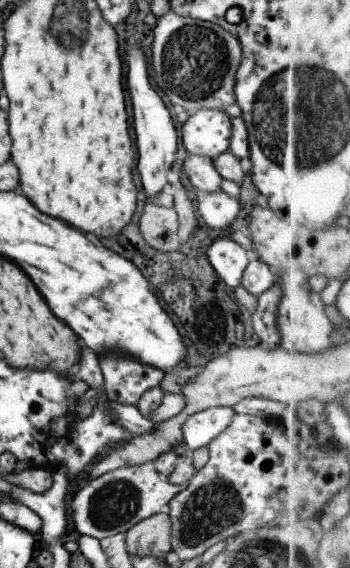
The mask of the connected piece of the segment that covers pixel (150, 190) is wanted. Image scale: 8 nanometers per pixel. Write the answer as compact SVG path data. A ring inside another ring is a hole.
M128 47L128 55L130 55L128 57L130 67L127 67L126 71L126 85L128 85L128 93L132 99L132 113L134 113L132 127L134 127L134 143L136 143L135 167L140 175L142 191L144 191L146 199L151 201L162 192L164 184L168 182L170 165L178 151L176 148L178 137L176 137L176 129L172 124L168 109L148 81L146 63L141 50L138 47Z

